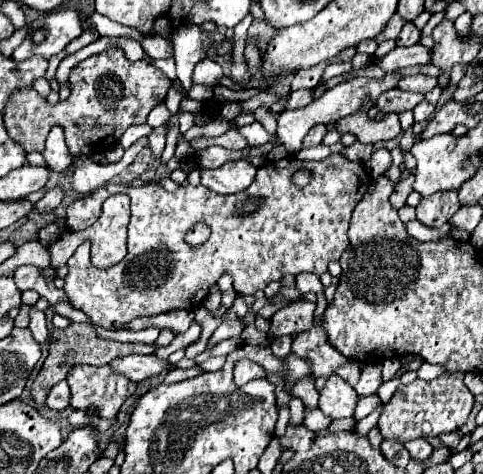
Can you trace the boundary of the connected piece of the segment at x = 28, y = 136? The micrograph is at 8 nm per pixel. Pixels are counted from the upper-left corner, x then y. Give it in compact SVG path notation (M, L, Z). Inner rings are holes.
M109 47L93 57L87 57L71 69L71 95L65 103L49 105L35 89L21 89L13 93L5 107L5 127L9 137L27 153L43 151L45 139L53 125L65 129L67 147L73 157L103 153L107 145L119 141L123 131L131 125L145 123L153 107L163 103L171 81L153 65L145 61L129 61L119 47ZM121 125L121 127L119 127Z

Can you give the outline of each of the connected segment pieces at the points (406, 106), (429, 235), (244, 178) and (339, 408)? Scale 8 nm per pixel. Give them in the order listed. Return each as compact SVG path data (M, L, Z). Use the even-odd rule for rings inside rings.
M391 89L387 93L383 93L377 101L377 109L381 113L403 113L403 111L411 111L417 103L423 101L423 95L421 93L409 93L409 91L403 91L403 89Z
M411 221L405 227L407 227L407 233L419 241L439 241L443 237L449 237L453 231L451 223L445 223L441 227L427 227L421 221Z
M195 157L191 159L193 165L201 171L201 183L215 193L239 193L247 189L253 183L257 171L257 167L249 161L227 161L219 169L203 169L195 163Z
M333 375L327 379L325 389L319 395L319 409L331 419L353 417L357 399L359 395L355 393L355 389L339 375Z

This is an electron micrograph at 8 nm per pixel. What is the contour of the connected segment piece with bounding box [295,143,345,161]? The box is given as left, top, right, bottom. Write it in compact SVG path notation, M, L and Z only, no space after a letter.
M336 143L332 146L318 145L315 147L302 148L295 157L301 161L317 161L327 158L331 153L338 153L345 149L345 145Z

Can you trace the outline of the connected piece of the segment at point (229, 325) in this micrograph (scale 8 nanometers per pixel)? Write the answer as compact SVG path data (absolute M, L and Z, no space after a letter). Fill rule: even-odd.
M233 309L227 311L225 315L225 321L215 329L215 333L209 337L207 341L207 347L215 347L217 343L221 343L223 339L229 339L229 337L239 337L243 331L243 325L237 321L237 315L233 313Z

